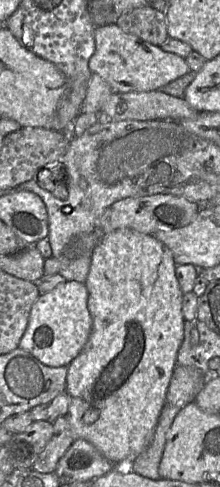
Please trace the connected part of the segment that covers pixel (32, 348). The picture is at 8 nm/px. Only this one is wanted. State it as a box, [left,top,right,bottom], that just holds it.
[19,281,92,367]

